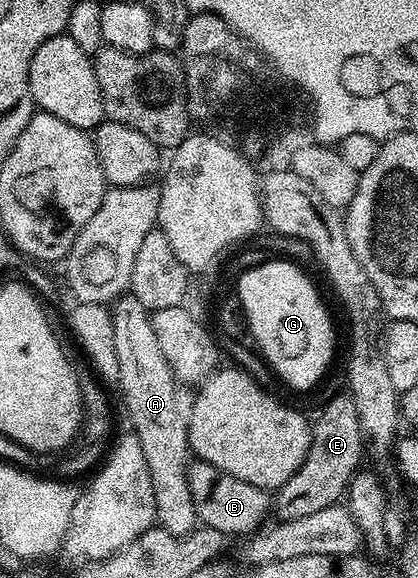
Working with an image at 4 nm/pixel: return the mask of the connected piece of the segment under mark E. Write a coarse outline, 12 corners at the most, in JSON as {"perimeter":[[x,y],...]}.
{"perimeter":[[350,393],[324,404],[274,495],[279,522],[336,505],[365,443]]}

